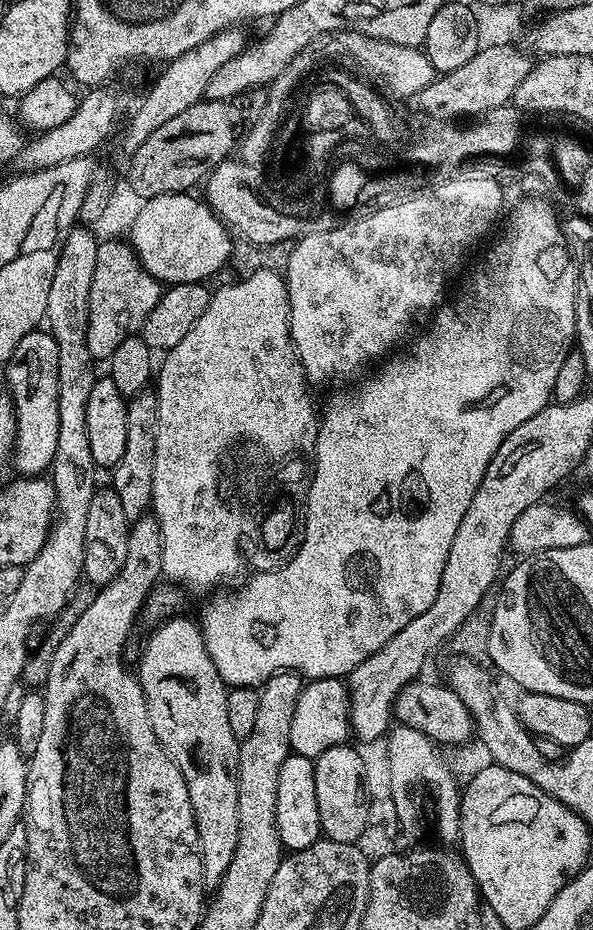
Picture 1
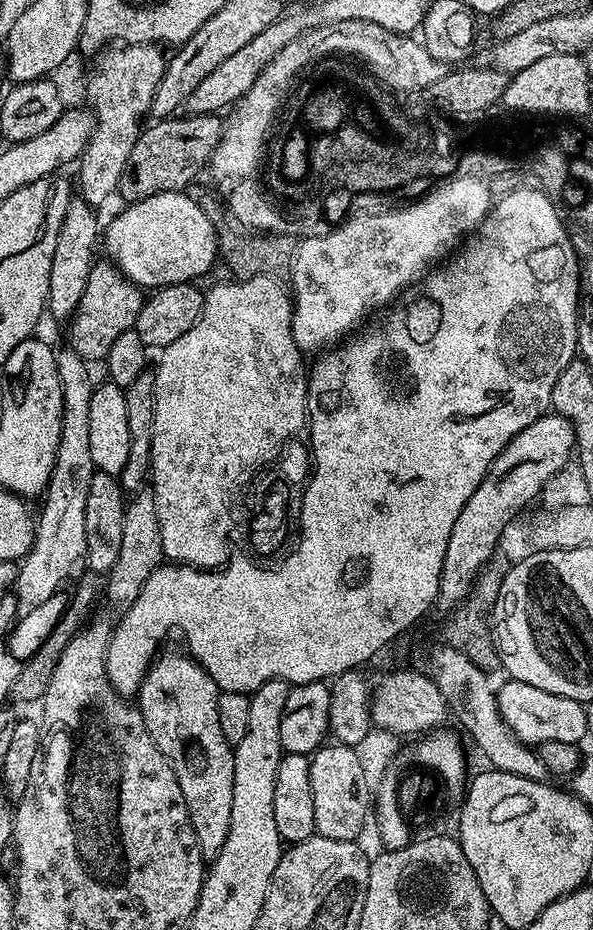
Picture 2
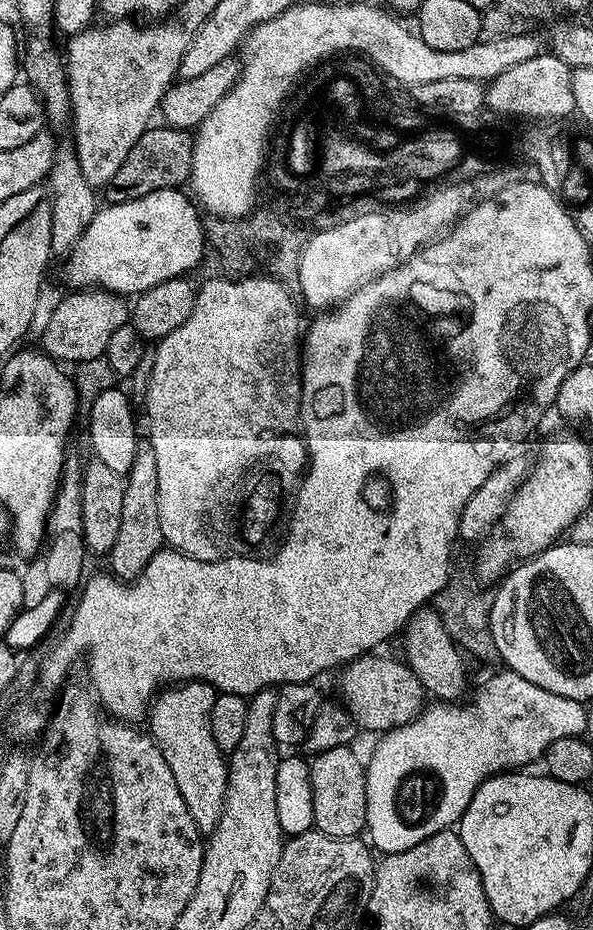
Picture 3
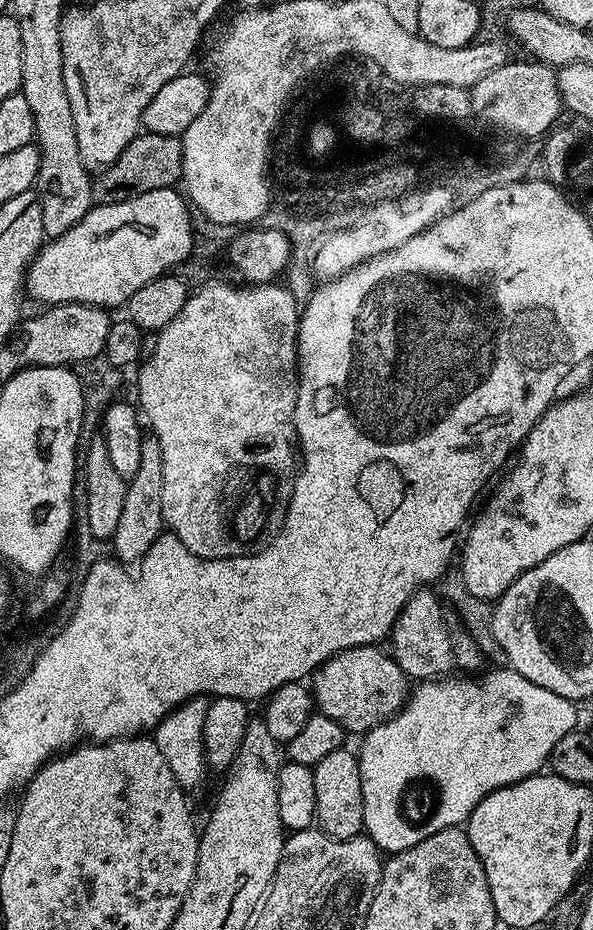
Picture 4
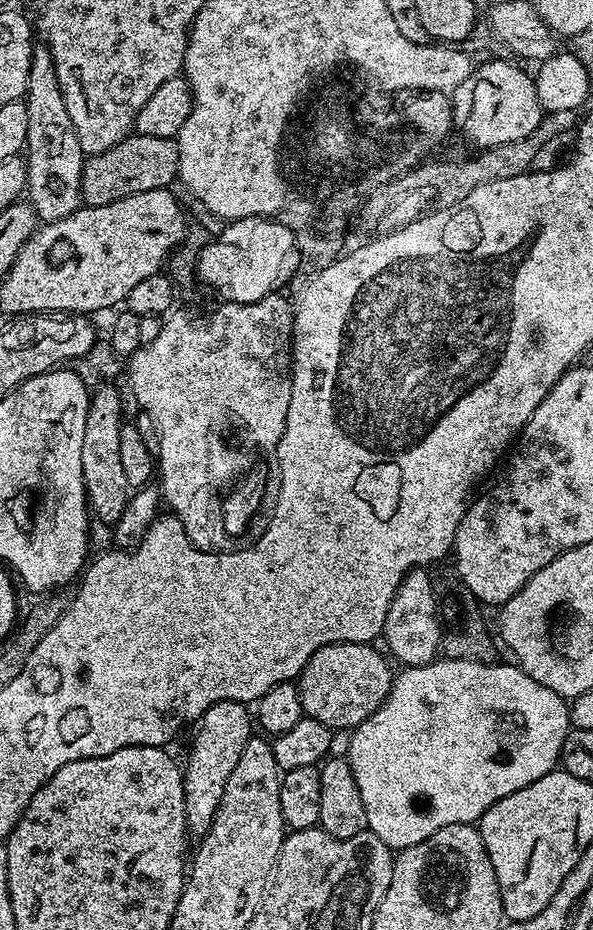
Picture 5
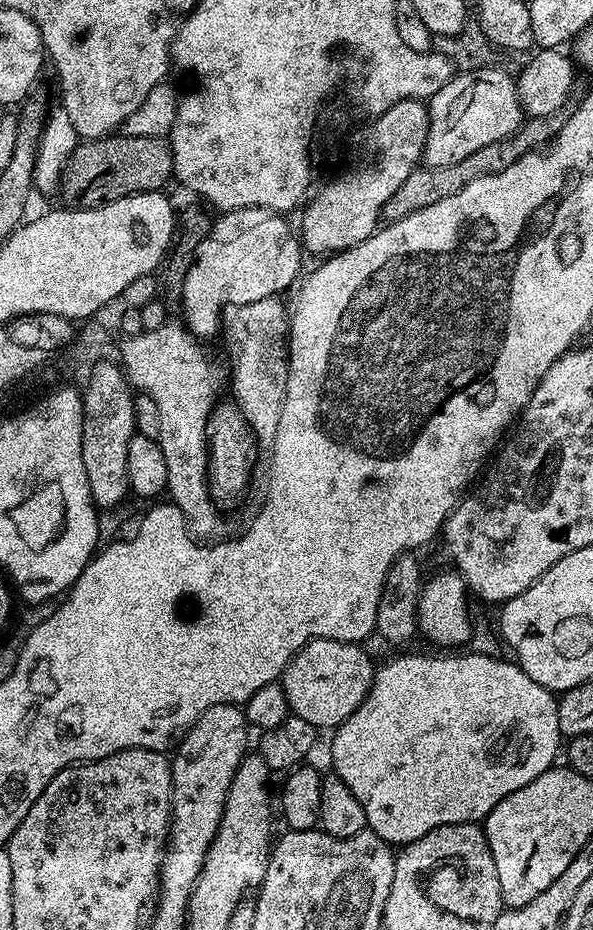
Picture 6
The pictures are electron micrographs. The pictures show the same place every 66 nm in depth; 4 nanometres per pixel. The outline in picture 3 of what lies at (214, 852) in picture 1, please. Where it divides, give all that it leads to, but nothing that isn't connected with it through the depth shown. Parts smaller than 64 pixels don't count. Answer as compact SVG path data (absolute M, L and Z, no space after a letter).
M189 680L165 687L152 701L150 709L150 735L152 741L162 750L162 758L166 758L166 766L170 766L170 774L174 774L174 782L178 782L178 791L182 793L182 802L186 802L186 810L190 810L190 818L194 818L196 828L201 834L211 834L222 818L222 810L226 802L228 789L228 760L226 753L214 742L214 730L210 730L210 710L214 710L217 691L200 680Z

